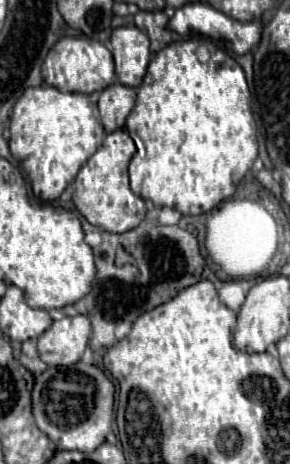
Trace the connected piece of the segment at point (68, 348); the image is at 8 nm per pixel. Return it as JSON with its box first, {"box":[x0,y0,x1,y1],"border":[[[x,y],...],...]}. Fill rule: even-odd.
{"box":[38,316,90,366],"border":[[[64,316],[38,338],[38,354],[48,366],[76,364],[88,346],[88,338],[90,320],[86,316]]]}

